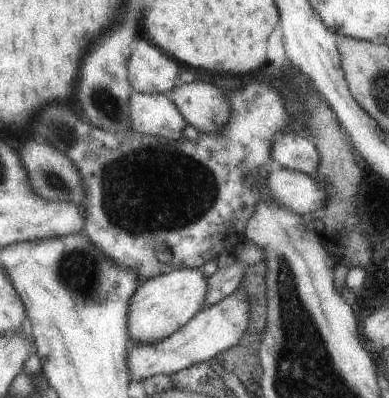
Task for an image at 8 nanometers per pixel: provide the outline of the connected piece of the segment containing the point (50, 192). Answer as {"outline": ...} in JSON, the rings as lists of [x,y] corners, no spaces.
{"outline":[[[30,137],[20,147],[21,164],[24,167],[24,176],[33,187],[34,193],[50,201],[81,203],[85,198],[83,179],[74,162],[60,150],[56,150],[48,142]]]}

